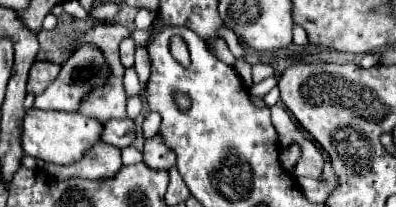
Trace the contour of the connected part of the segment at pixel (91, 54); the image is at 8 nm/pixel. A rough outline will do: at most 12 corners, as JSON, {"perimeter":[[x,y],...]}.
{"perimeter":[[80,47],[34,99],[44,111],[78,111],[106,83],[102,53]]}

